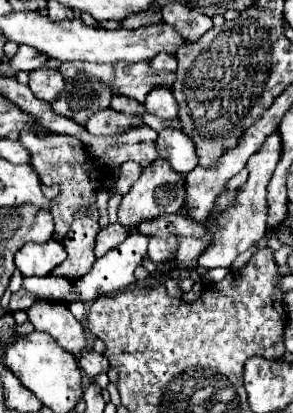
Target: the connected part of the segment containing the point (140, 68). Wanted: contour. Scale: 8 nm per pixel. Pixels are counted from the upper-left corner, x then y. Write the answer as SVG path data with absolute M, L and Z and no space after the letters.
M74 61L74 63L60 63L58 71L62 73L62 77L68 81L72 77L80 77L80 75L88 75L94 77L102 83L106 83L110 89L114 89L114 95L126 95L132 97L140 103L144 103L148 91L156 85L166 85L172 87L176 75L166 71L166 73L154 73L154 69L150 69L150 61L140 61L140 63L118 63L118 65L98 65L98 63L82 63L82 61Z

